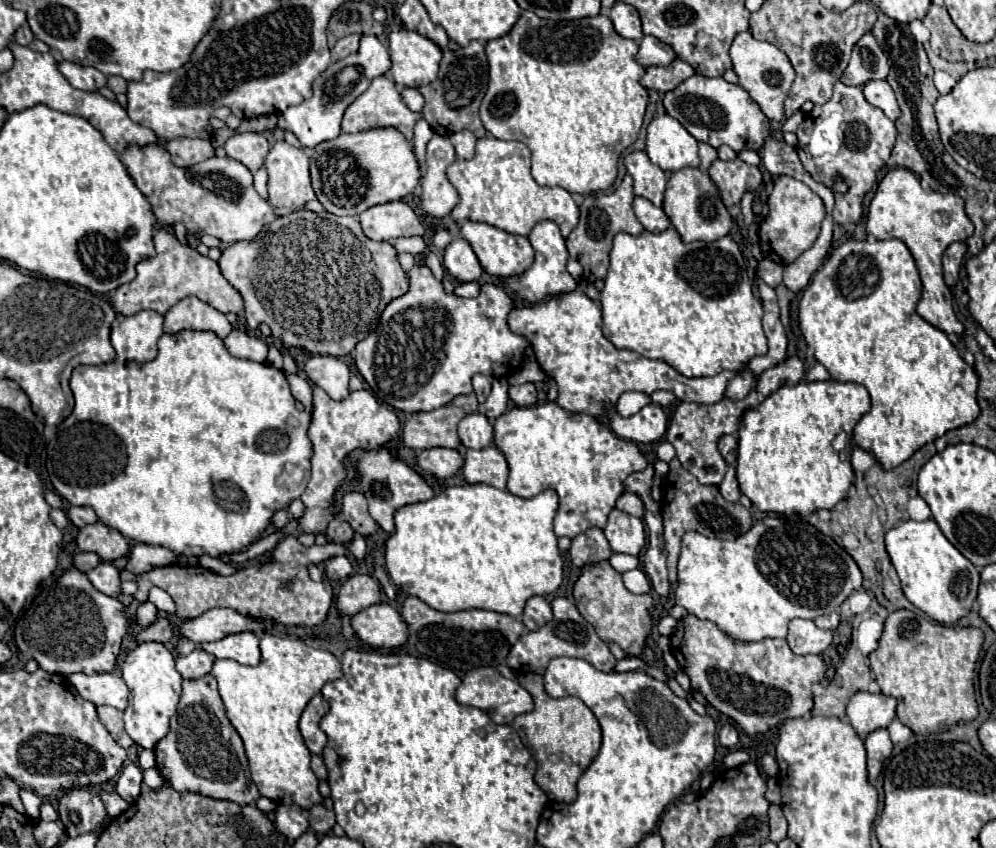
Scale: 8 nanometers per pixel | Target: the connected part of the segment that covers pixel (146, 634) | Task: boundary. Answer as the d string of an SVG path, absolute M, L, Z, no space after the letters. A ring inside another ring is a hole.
M160 614L158 620L154 624L150 624L148 628L144 628L140 634L138 634L138 642L146 642L146 640L154 640L154 642L170 642L174 636L174 626L170 622L170 616L168 614Z

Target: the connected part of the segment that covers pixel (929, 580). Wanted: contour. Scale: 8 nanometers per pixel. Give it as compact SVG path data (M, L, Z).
M932 518L924 522L904 520L890 528L886 532L886 552L900 576L904 596L934 622L954 624L970 612L976 600L980 574L974 564L946 540Z

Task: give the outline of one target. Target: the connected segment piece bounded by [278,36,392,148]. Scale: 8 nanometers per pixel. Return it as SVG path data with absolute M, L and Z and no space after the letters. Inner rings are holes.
M362 36L360 48L356 54L350 54L338 62L334 62L330 68L326 68L314 82L312 82L312 96L304 100L298 106L286 108L278 116L278 128L290 130L302 146L314 148L320 142L334 140L340 136L340 122L346 112L346 108L368 90L370 82L378 76L384 76L390 70L390 56L386 46L376 36Z

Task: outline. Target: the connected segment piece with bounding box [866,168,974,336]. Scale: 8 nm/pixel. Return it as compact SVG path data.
M892 168L878 184L878 190L870 202L866 230L878 240L898 238L910 248L924 284L916 312L938 330L962 336L964 326L954 316L952 292L942 276L942 254L946 246L952 242L964 242L974 232L974 224L968 220L960 196L924 192L914 172L908 172L906 168Z

